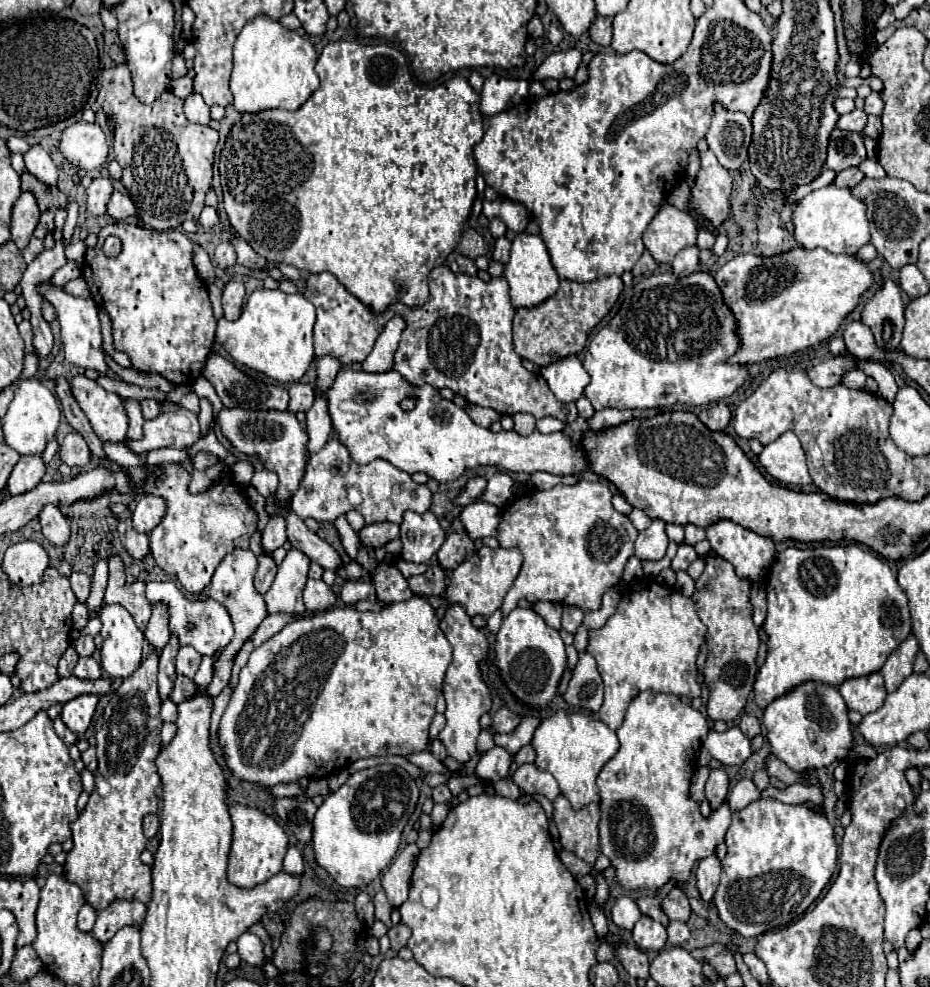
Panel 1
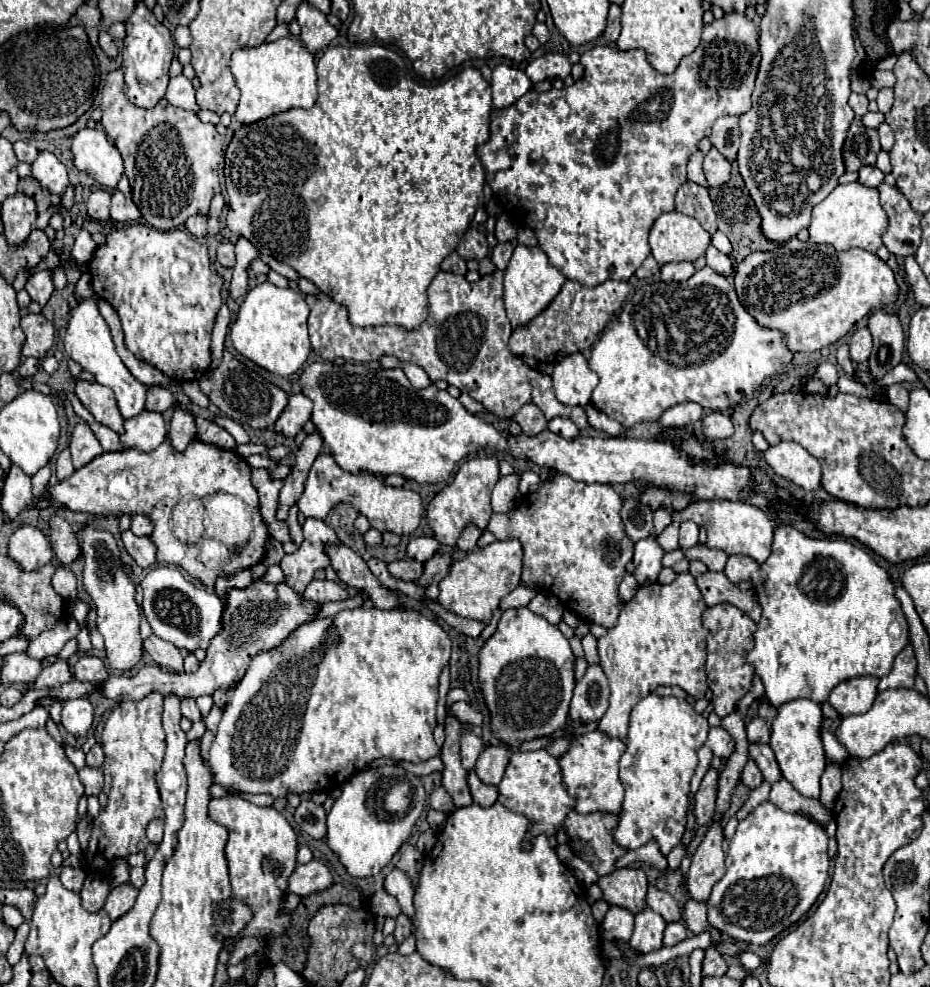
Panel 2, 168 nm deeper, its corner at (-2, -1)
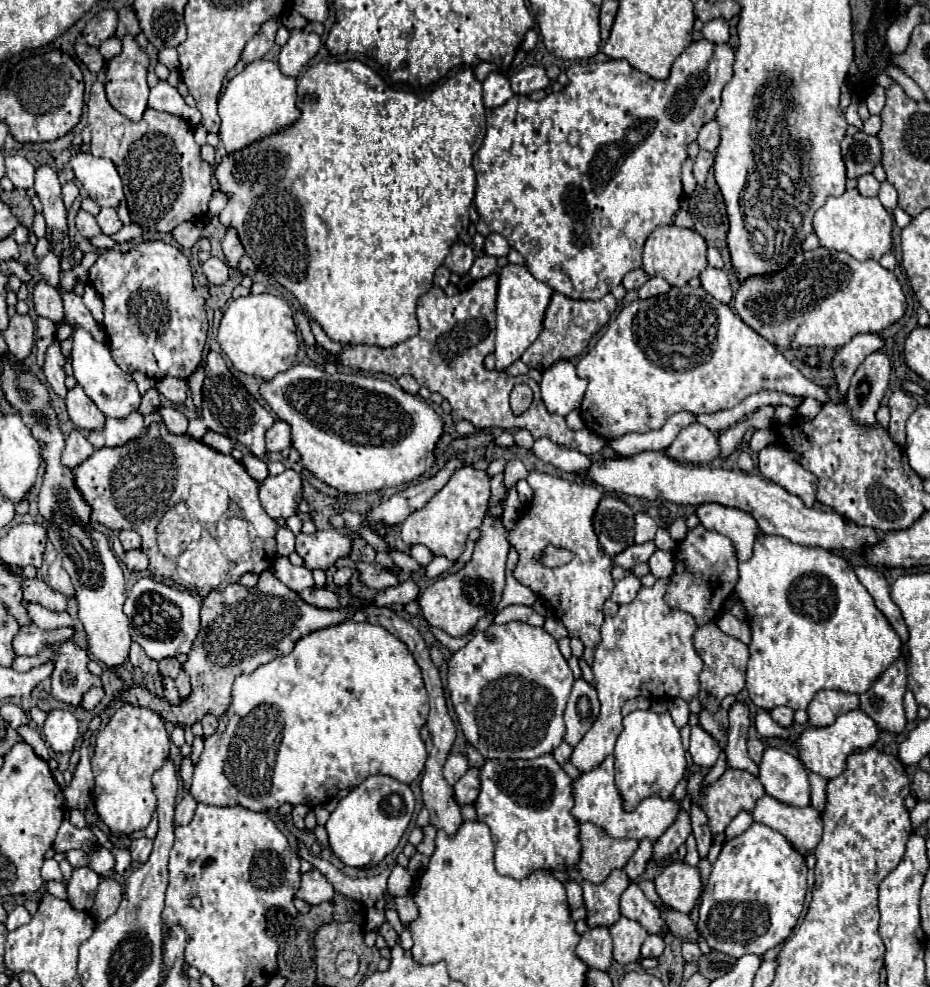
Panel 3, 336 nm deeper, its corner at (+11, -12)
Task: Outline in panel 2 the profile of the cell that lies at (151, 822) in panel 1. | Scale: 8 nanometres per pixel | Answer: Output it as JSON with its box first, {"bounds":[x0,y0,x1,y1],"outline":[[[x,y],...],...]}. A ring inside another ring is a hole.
{"bounds":[147,819,163,845],"outline":[[[155,819],[147,825],[147,839],[155,845],[161,843],[161,839],[163,839],[163,821],[161,819]]]}

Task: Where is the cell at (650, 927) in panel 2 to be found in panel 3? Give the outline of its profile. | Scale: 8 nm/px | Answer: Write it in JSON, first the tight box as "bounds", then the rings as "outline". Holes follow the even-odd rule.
{"bounds":[610,916,648,964],"outline":[[[622,916],[614,926],[610,926],[610,934],[614,940],[614,960],[618,964],[630,964],[640,958],[640,948],[648,932],[636,920]]]}

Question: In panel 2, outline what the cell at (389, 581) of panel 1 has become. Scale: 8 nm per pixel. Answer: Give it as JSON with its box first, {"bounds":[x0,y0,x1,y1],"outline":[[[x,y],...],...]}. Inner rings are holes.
{"bounds":[407,535,439,563],"outline":[[[429,535],[429,537],[417,537],[417,539],[409,541],[407,555],[425,563],[429,557],[435,555],[437,549],[439,549],[439,541],[433,535]]]}

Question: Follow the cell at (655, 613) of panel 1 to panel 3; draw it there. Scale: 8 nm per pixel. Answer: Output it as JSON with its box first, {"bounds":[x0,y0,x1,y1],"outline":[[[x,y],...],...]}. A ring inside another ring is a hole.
{"bounds":[570,578,704,770],"outline":[[[658,578],[652,588],[642,588],[634,602],[622,604],[616,616],[610,616],[602,624],[602,640],[594,648],[592,672],[596,680],[596,690],[600,698],[600,716],[584,738],[574,746],[570,762],[578,770],[596,768],[604,756],[614,752],[616,738],[622,730],[622,706],[626,700],[644,696],[654,700],[684,698],[686,702],[698,696],[698,674],[704,662],[692,646],[692,636],[696,632],[696,620],[682,610],[670,608],[664,600],[670,586],[670,578]]]}

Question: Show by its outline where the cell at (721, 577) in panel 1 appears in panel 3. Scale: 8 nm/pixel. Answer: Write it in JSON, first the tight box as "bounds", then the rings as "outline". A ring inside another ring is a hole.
{"bounds":[694,622,748,714],"outline":[[[708,622],[708,624],[704,624],[704,626],[700,626],[696,630],[694,648],[696,648],[698,656],[704,660],[704,670],[700,672],[700,694],[698,694],[698,700],[704,706],[704,710],[708,710],[710,714],[716,714],[720,704],[722,704],[722,700],[728,694],[738,696],[738,692],[742,692],[742,688],[744,688],[748,646],[744,642],[740,642],[738,638],[732,638],[732,636],[724,634],[714,622]]]}

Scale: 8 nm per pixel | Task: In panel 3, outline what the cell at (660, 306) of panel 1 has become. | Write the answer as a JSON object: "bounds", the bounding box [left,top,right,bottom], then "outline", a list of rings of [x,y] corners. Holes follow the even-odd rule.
{"bounds":[576,284,830,440],"outline":[[[690,284],[682,288],[674,286],[666,294],[634,300],[624,306],[606,326],[606,332],[596,346],[578,362],[576,372],[580,378],[588,380],[588,390],[580,408],[582,420],[590,432],[596,432],[606,440],[620,438],[628,432],[658,430],[676,412],[714,414],[718,410],[728,410],[760,390],[780,390],[794,396],[812,396],[822,404],[830,402],[824,386],[804,378],[776,346],[748,328],[728,304],[718,302],[702,288],[692,288]]]}

